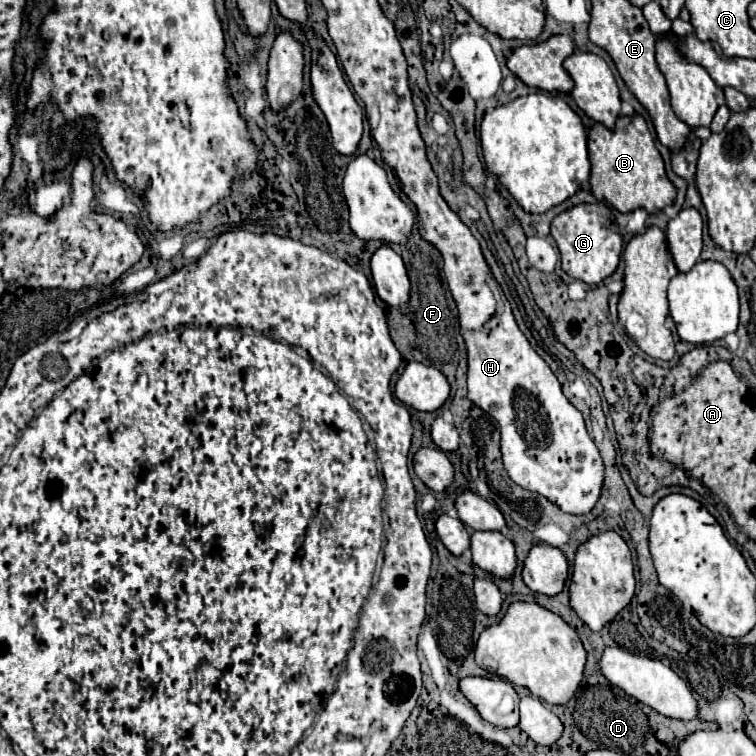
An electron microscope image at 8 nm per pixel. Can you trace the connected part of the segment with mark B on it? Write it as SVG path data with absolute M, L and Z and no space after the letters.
M621 115L613 131L595 123L587 133L587 149L591 161L591 193L597 199L607 201L613 209L629 213L643 207L649 213L657 213L675 201L675 187L665 173L663 157L641 115Z

